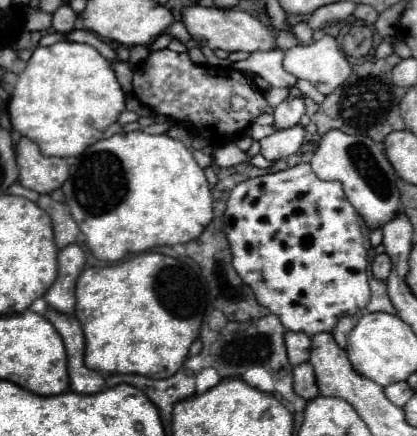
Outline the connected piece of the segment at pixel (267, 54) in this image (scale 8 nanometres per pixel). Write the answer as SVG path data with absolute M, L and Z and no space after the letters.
M257 51L251 53L249 59L239 61L233 65L237 71L245 73L245 75L259 75L263 77L271 87L295 87L297 85L297 77L287 73L283 69L283 51Z

